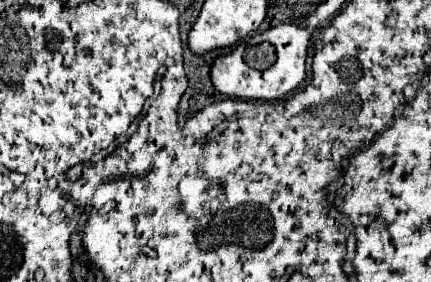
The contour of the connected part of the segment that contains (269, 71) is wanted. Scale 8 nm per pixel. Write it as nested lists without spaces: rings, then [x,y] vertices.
[[[281,24],[257,33],[257,42],[242,42],[230,54],[214,60],[210,70],[212,84],[220,94],[230,98],[278,100],[306,80],[306,54],[310,38],[308,30],[297,24]]]

